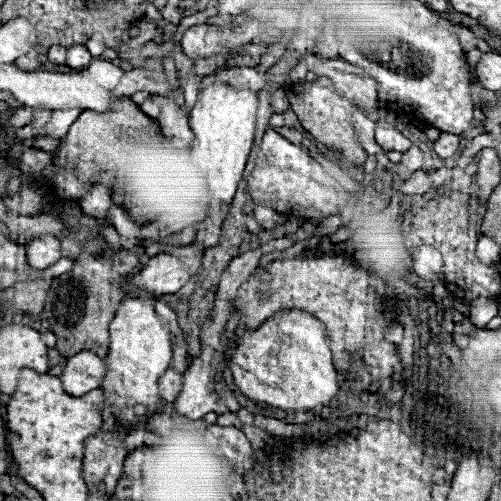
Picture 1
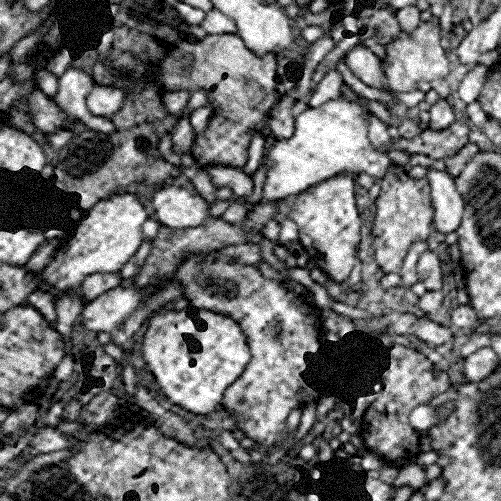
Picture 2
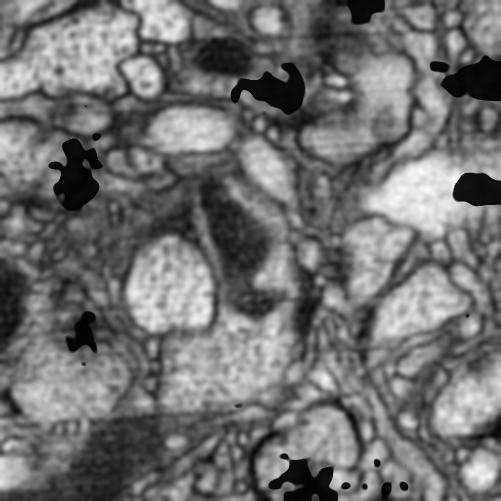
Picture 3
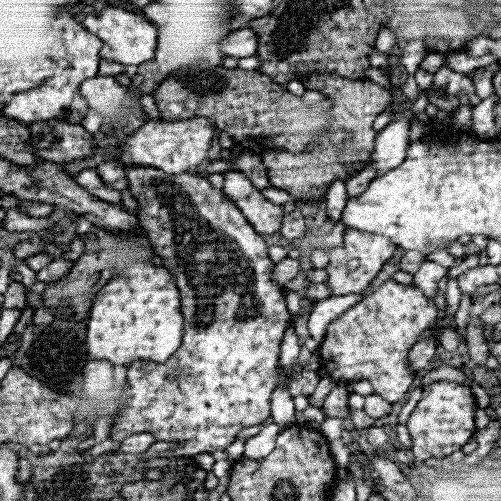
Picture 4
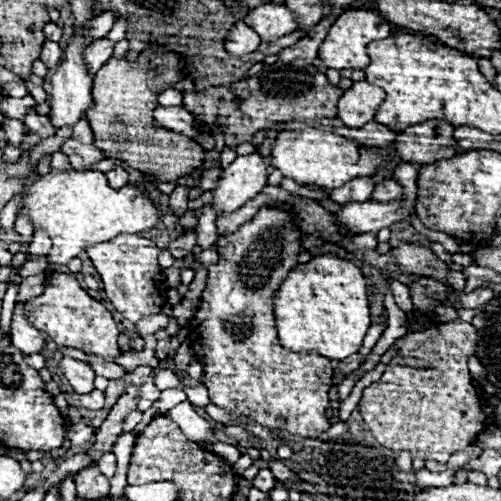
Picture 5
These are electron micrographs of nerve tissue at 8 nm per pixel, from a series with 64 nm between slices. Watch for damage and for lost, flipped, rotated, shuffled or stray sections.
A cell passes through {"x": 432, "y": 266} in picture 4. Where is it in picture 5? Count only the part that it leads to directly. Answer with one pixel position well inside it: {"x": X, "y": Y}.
{"x": 39, "y": 247}

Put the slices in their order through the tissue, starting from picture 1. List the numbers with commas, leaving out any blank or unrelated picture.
1, 2, 5, 3, 4

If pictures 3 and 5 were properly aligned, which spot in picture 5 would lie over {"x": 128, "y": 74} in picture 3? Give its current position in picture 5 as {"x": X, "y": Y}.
{"x": 376, "y": 102}

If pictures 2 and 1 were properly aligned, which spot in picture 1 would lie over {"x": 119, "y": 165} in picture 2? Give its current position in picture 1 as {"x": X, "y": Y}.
{"x": 97, "y": 284}

